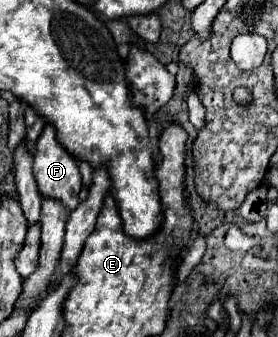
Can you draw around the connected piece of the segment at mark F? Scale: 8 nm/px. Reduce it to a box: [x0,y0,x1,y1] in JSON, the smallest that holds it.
[34,123,82,209]

